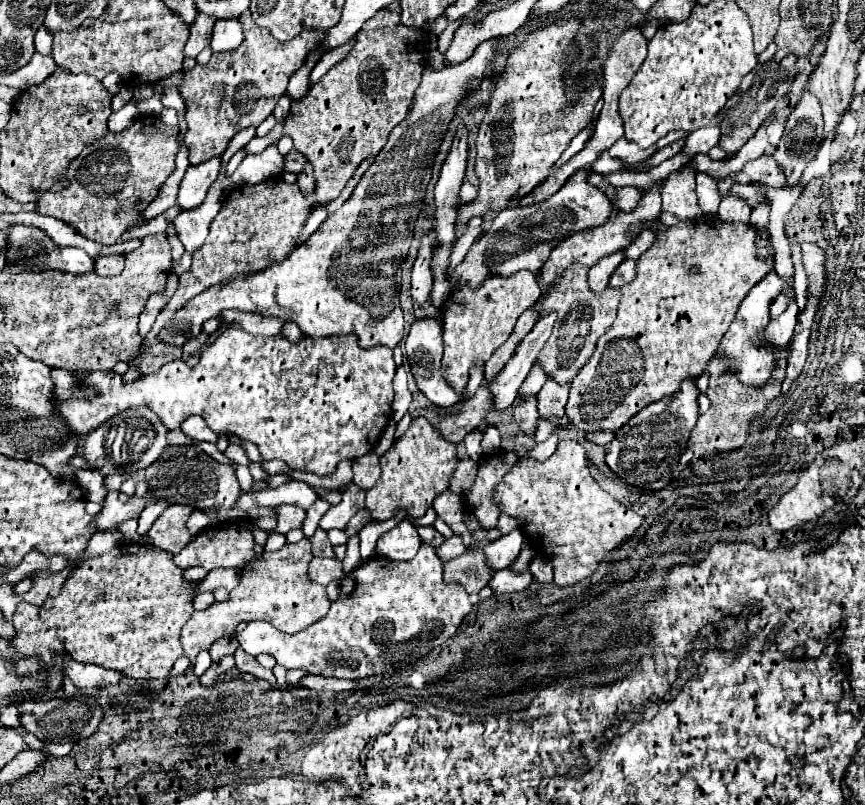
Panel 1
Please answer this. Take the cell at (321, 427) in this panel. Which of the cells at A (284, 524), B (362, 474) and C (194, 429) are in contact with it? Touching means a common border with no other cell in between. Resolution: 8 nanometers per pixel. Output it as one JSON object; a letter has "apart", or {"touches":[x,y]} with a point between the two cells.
{"A":"apart","B":{"touches":[362,455]},"C":{"touches":[203,419]}}

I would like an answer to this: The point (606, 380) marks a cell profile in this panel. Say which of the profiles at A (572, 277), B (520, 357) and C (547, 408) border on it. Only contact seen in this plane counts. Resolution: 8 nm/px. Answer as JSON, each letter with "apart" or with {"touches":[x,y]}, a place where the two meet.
{"A":{"touches":[598,337]},"B":"apart","C":{"touches":[567,398]}}

